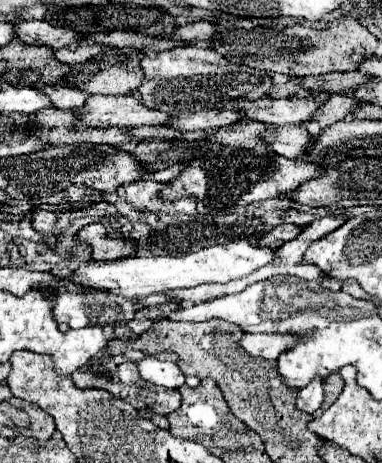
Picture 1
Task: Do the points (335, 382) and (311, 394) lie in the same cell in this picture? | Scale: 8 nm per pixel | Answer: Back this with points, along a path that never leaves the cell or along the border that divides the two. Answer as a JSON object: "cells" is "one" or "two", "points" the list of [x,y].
{"cells":"two","points":[[312,414],[321,407],[325,399],[323,378]]}

